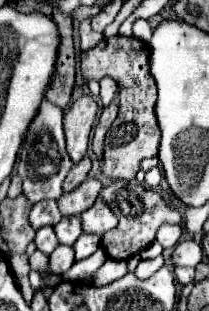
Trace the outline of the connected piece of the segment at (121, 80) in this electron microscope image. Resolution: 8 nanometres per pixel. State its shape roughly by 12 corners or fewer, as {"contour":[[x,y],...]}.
{"contour":[[106,38],[82,52],[86,82],[112,78],[120,112],[102,172],[132,180],[158,156],[148,46]]}

